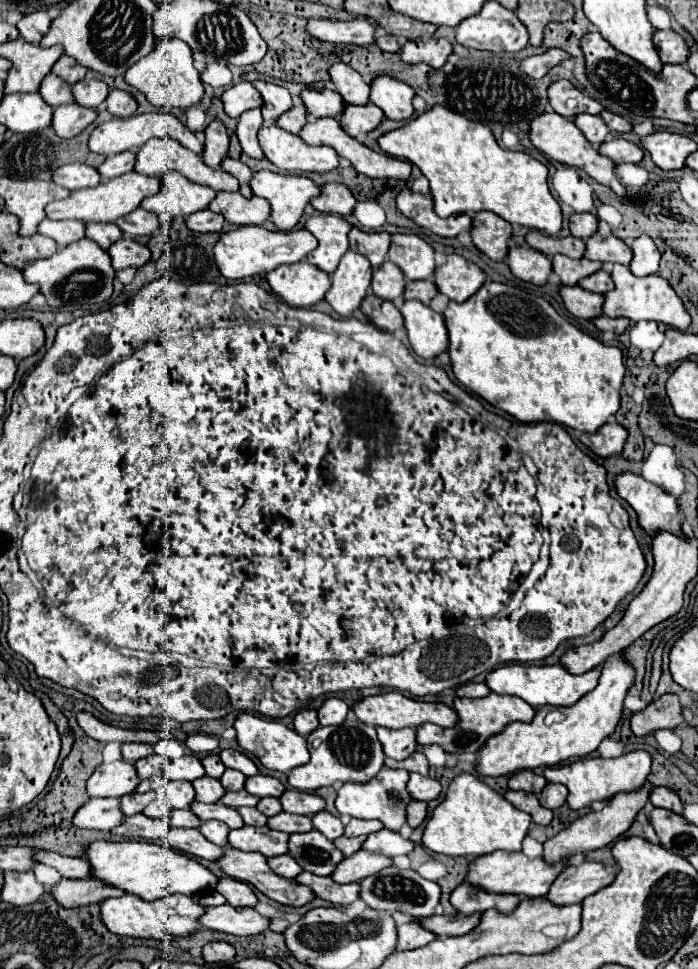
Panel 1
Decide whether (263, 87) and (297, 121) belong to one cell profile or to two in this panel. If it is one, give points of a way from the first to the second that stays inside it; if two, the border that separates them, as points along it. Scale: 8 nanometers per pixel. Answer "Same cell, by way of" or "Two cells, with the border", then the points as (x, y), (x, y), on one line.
Two cells, with the border (276, 123), (279, 120), (279, 117), (281, 117), (281, 115), (284, 115), (287, 111), (289, 111), (289, 109), (292, 109), (294, 106)

